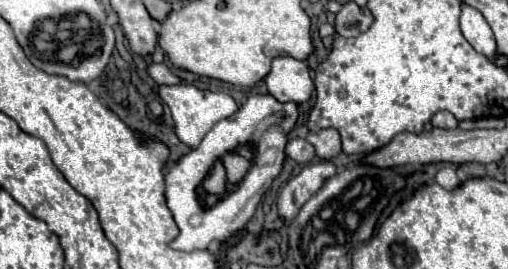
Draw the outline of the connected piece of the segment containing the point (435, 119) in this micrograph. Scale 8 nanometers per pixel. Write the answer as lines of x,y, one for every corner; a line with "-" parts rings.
438,112
432,116
430,122
434,128
456,128
458,126
458,120
450,112

